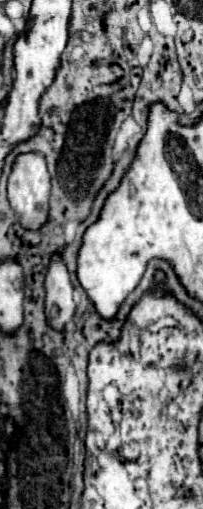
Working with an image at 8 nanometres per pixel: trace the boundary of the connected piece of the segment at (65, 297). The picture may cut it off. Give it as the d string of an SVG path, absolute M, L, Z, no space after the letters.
M52 254L46 274L46 318L48 322L62 330L66 322L74 316L74 286L70 282L70 272L60 254Z

